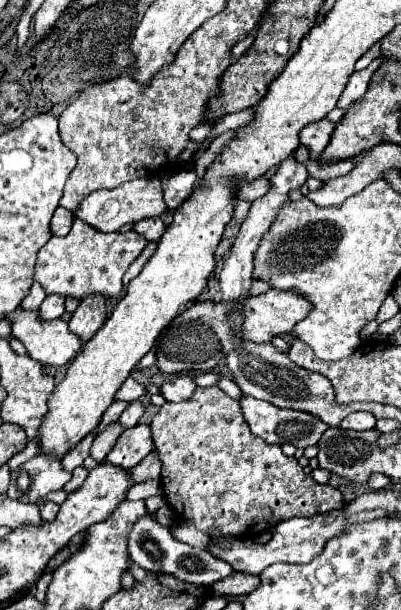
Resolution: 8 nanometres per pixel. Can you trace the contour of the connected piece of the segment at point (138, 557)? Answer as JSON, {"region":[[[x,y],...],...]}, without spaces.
{"region":[[[144,516],[144,520],[138,520],[138,524],[134,524],[132,536],[128,542],[128,552],[130,552],[130,558],[144,570],[158,572],[158,574],[170,574],[178,580],[198,584],[198,586],[210,586],[210,584],[218,582],[220,578],[226,578],[230,572],[234,572],[232,566],[224,564],[224,560],[212,558],[208,554],[208,550],[194,548],[194,546],[174,540],[170,530],[160,526],[154,520],[154,516]]]}

